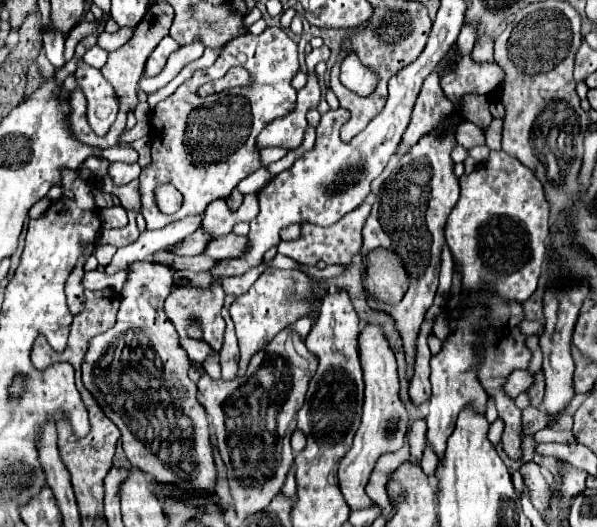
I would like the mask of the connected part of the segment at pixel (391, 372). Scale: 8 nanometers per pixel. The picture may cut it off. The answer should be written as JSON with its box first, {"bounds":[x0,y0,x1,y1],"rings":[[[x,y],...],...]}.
{"bounds":[338,325,408,511],"rings":[[[364,325],[360,333],[360,361],[364,371],[364,411],[362,411],[362,423],[356,431],[352,449],[344,455],[340,467],[338,467],[338,487],[346,501],[346,505],[352,511],[366,509],[372,505],[370,497],[366,495],[364,487],[368,483],[368,477],[378,461],[380,455],[398,451],[404,445],[406,429],[408,429],[408,415],[406,409],[398,397],[398,373],[396,373],[396,359],[388,345],[388,341],[382,335],[382,329],[378,325]]]}

